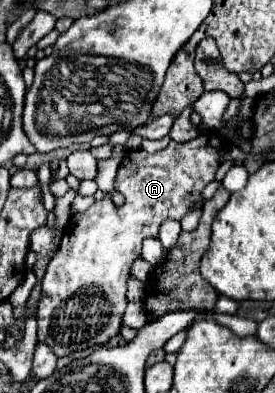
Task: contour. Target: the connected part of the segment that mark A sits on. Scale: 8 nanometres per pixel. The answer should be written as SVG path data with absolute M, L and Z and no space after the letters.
M201 132L197 138L179 144L169 142L167 148L149 154L145 150L127 152L123 158L115 186L125 196L123 206L115 206L109 196L101 202L95 202L85 212L73 214L63 230L63 238L59 244L57 254L47 266L47 272L41 280L41 300L35 308L35 320L39 326L39 342L45 342L55 356L67 356L77 350L93 348L107 344L113 336L119 334L119 324L123 320L123 312L127 306L125 290L127 290L127 276L131 274L131 262L141 256L141 242L147 236L159 236L159 226L167 218L181 220L191 208L199 208L203 204L201 190L215 178L219 168L219 152L223 150L225 142L215 132Z

